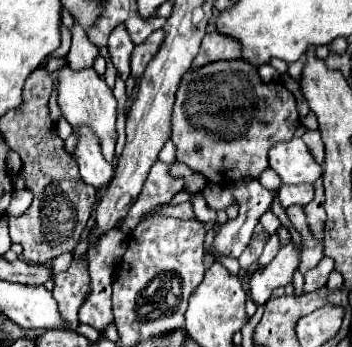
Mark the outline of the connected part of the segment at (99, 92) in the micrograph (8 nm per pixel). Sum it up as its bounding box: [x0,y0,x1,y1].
[57,65,117,163]

